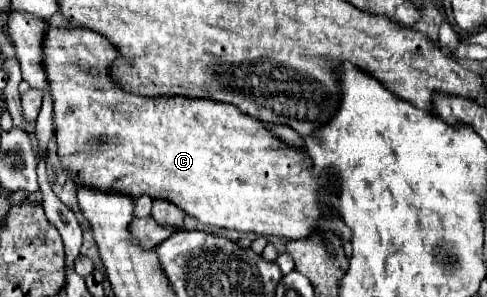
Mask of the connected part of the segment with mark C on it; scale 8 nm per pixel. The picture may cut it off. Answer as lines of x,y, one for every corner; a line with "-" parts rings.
46,28
42,38
42,68
48,80
48,88
52,94
54,110
52,110
52,122
54,122
54,138
58,148
58,160
62,162
64,170
68,172
70,180
76,186
86,186
94,190
124,194
132,200
148,194
152,200
166,200
170,204
176,204
180,210
184,210
188,216
196,218
202,224
214,226
214,228
226,228
226,230
238,230
238,232
254,232
264,236
280,236
288,240
306,238
320,222
322,222
322,210
318,206
320,202
320,184
314,180
314,174
310,170
310,156
306,152
288,150
288,146
280,144
278,138
268,134
268,128
264,132
264,124
256,118
248,118
246,114
240,114
236,106
224,104
224,102
212,102
206,98
186,98
186,96
158,96
158,98
144,98
136,94
128,94
122,88
114,84
110,74
112,60
116,58
116,48
100,34
88,30
88,28

